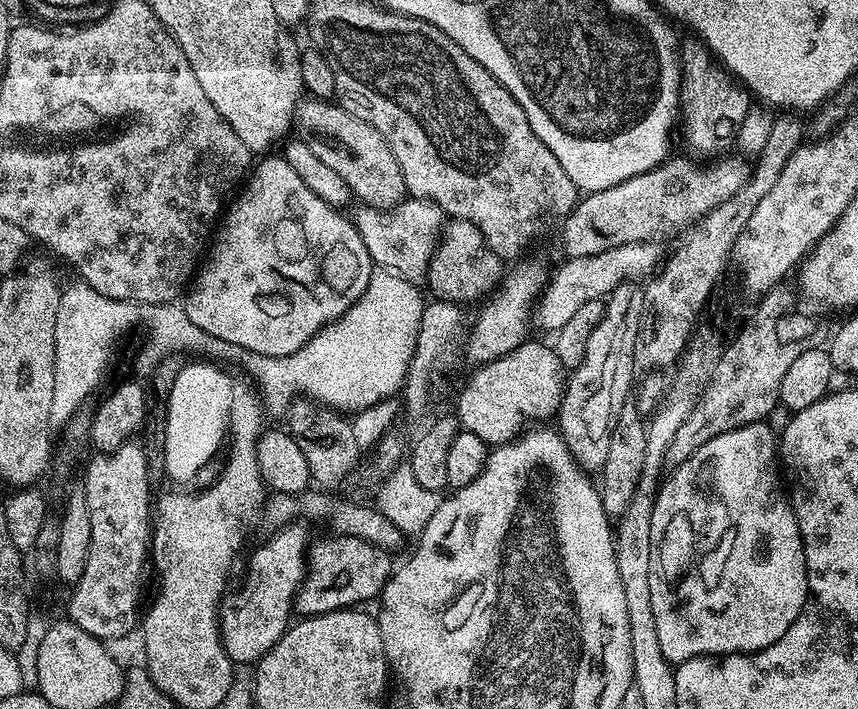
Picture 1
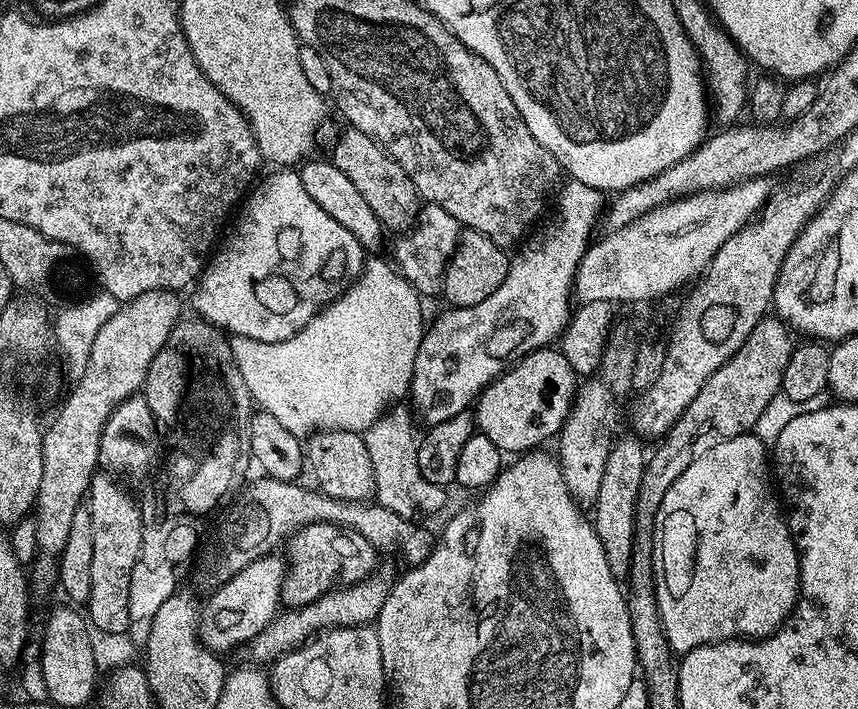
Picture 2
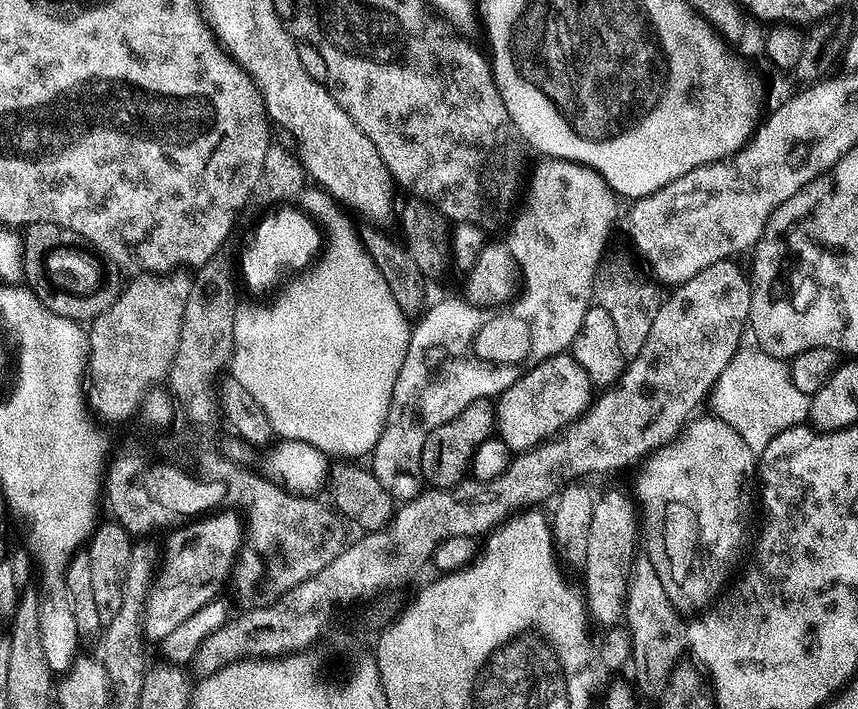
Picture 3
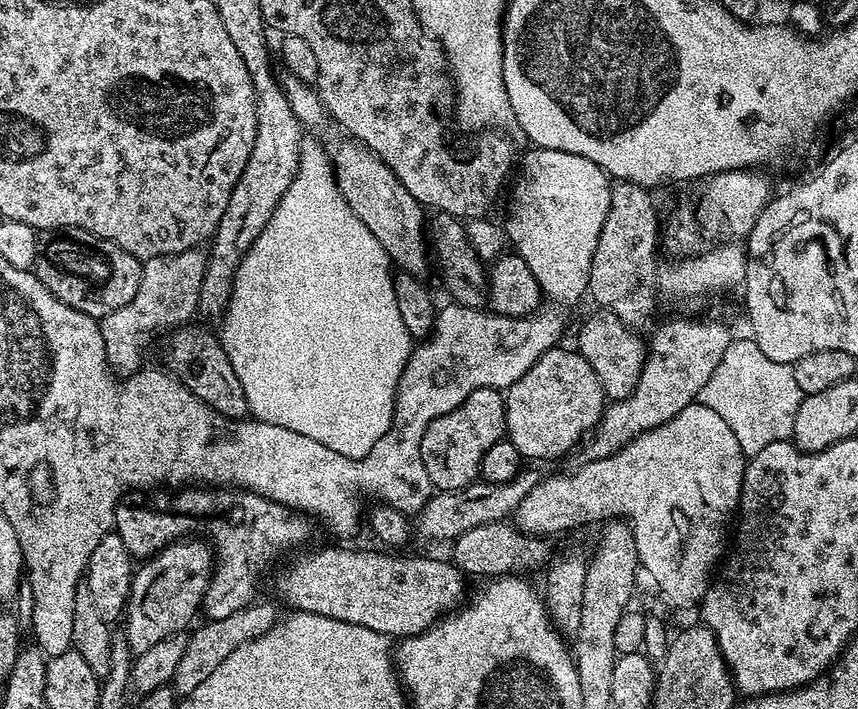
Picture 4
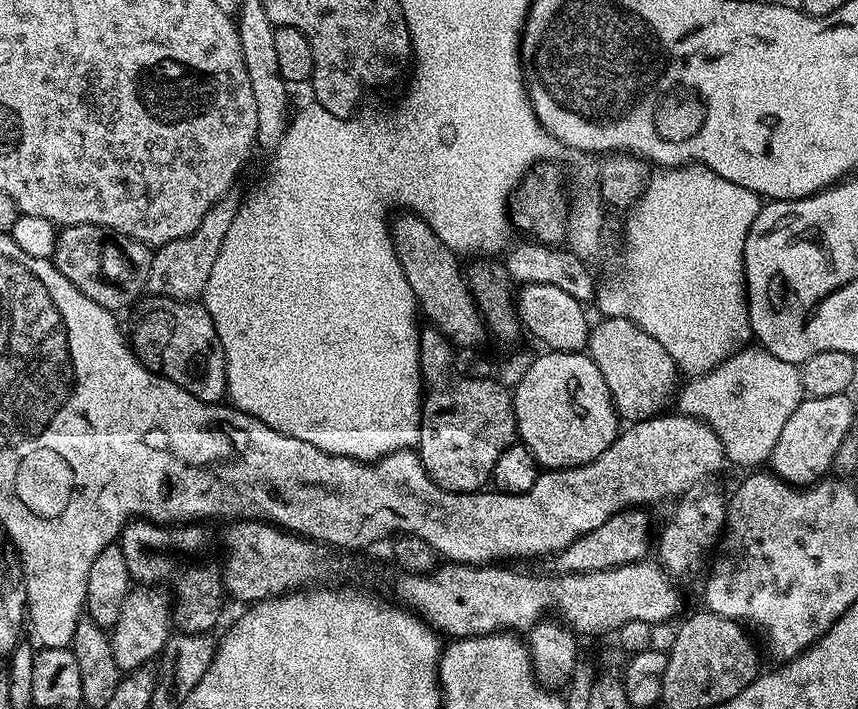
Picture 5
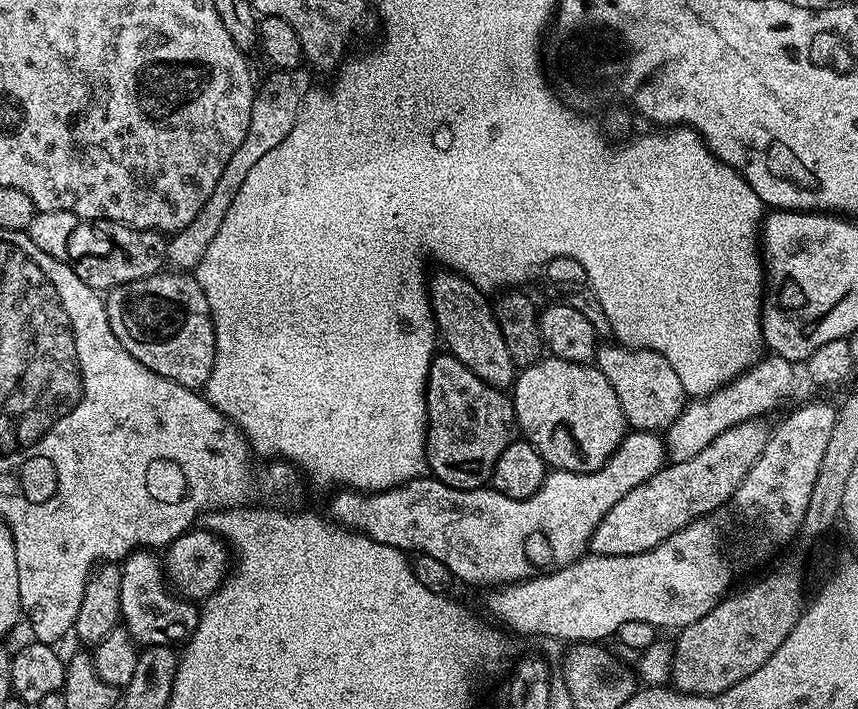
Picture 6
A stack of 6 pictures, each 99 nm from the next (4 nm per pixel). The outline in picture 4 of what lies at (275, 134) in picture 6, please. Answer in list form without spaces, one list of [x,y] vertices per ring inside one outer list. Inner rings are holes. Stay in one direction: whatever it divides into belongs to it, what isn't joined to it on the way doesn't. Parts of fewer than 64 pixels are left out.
[[[191,248],[173,256],[155,256],[143,261],[142,265],[141,278],[134,298],[98,320],[102,334],[102,346],[108,359],[109,369],[116,374],[131,374],[141,371],[142,365],[145,363],[145,361],[143,362],[144,355],[147,354],[152,339],[159,332],[166,331],[165,333],[167,333],[169,330],[175,329],[181,322],[191,321],[188,319],[191,318],[192,314],[195,315],[196,309],[199,307],[200,287],[204,271],[208,265],[208,258],[203,251]]]

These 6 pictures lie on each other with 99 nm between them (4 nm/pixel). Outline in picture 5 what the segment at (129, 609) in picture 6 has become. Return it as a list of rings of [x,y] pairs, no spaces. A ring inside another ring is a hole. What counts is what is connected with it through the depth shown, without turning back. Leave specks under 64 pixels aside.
[[[133,518],[118,537],[122,555],[126,557],[126,570],[134,582],[148,586],[164,582],[160,580],[172,583],[172,622],[177,633],[211,633],[211,628],[220,620],[220,611],[226,601],[221,565],[217,561],[215,564],[211,554],[200,548],[208,540],[208,532],[204,528],[207,527],[200,522],[167,525]]]

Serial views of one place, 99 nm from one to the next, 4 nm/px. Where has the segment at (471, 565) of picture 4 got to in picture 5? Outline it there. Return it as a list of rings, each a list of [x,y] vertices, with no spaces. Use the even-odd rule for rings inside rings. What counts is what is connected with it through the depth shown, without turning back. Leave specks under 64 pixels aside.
[[[642,508],[616,512],[590,534],[584,534],[563,551],[557,552],[550,562],[554,566],[553,571],[558,574],[592,573],[645,559],[650,546],[650,518],[645,512]]]

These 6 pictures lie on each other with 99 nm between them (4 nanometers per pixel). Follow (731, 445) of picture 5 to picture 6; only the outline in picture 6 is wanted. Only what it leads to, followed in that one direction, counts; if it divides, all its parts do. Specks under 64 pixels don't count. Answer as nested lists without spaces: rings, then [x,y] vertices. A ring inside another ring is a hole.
[[[775,354],[765,355],[726,386],[711,392],[709,396],[693,399],[685,407],[684,413],[666,430],[667,459],[673,462],[694,458],[726,430],[747,420],[768,418],[775,408],[783,404],[807,401],[811,392],[814,392],[814,385],[807,363],[787,360]]]

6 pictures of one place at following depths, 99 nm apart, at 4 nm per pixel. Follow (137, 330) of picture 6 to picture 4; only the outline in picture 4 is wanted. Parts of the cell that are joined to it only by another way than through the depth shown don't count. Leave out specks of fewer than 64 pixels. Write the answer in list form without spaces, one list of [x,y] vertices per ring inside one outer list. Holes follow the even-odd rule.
[[[180,326],[171,333],[167,371],[218,414],[235,420],[245,419],[249,415],[246,394],[242,390],[242,382],[238,382],[238,374],[234,374],[234,366],[230,366],[226,350],[213,333],[211,336],[204,328],[188,327],[192,326]]]

